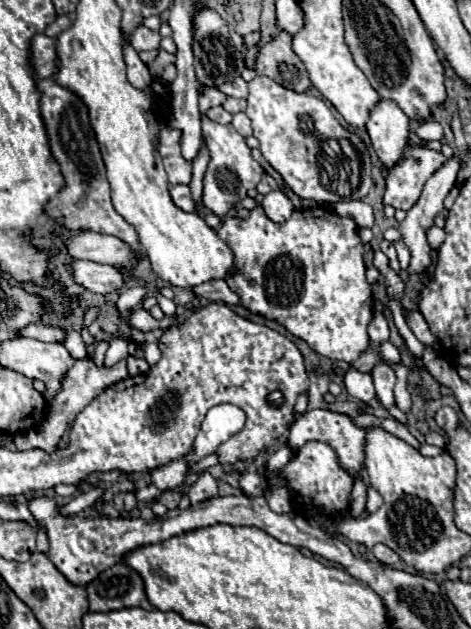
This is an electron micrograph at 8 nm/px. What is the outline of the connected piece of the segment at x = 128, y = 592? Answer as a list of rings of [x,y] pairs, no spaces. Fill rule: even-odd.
[[[114,564],[94,578],[88,586],[90,612],[110,612],[130,606],[150,610],[152,604],[146,600],[142,578],[124,564]]]

